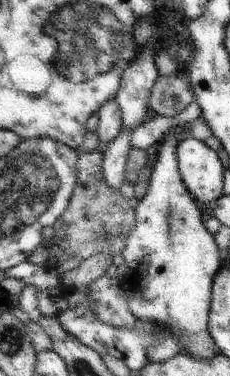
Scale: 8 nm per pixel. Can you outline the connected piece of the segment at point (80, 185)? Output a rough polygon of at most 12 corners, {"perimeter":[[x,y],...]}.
{"perimeter":[[98,148],[79,153],[73,194],[52,225],[70,233],[60,275],[122,255],[135,200],[107,184]]}

